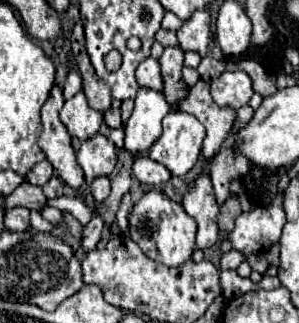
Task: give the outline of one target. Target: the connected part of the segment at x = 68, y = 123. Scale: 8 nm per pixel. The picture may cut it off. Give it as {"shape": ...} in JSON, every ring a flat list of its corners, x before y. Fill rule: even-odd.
{"shape":[[78,92,74,98,64,102,60,110,60,120,64,122,64,126,72,136,84,142,90,136,98,134,104,118,102,118,102,112,96,112,88,106,84,92]]}

